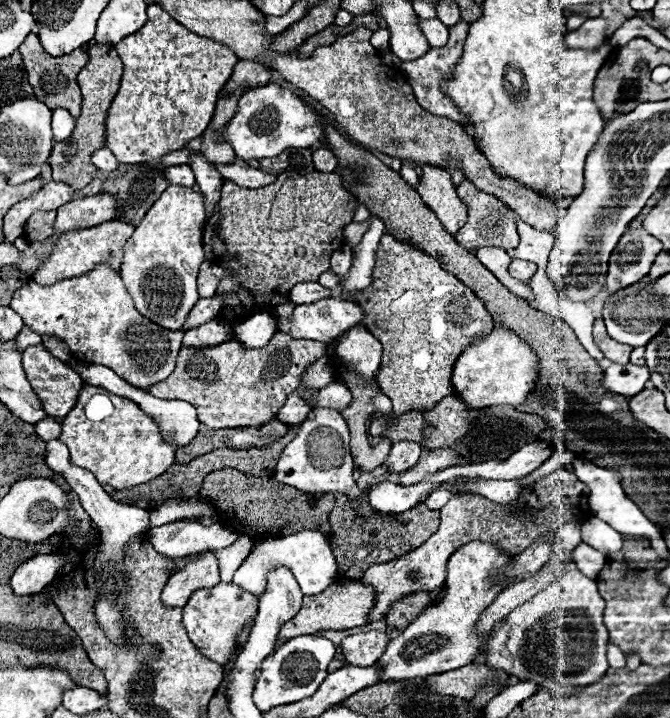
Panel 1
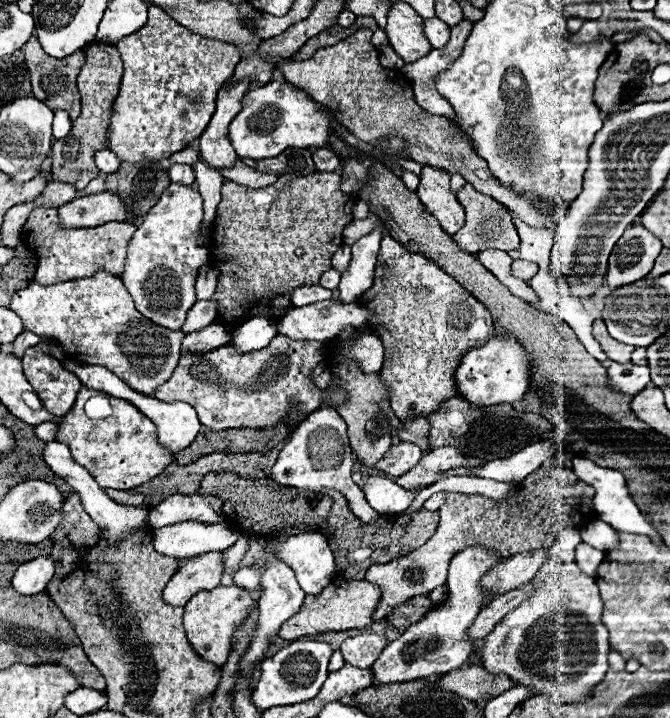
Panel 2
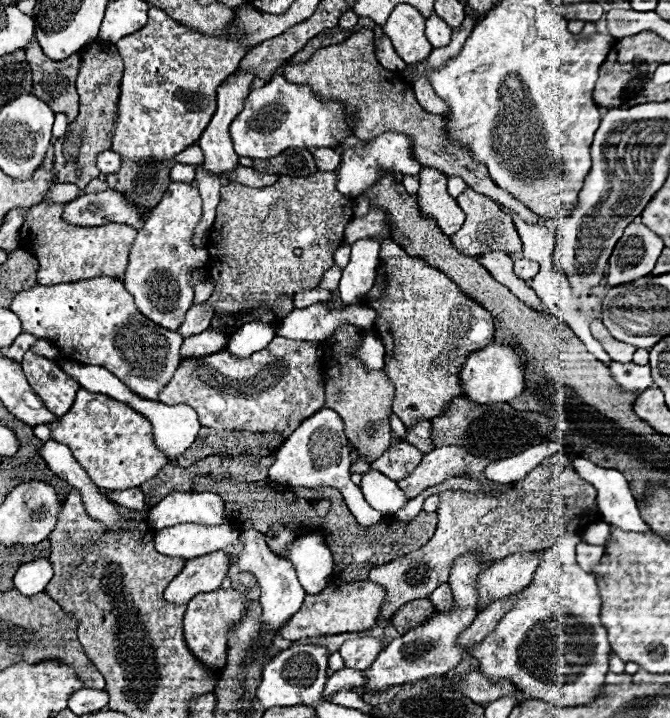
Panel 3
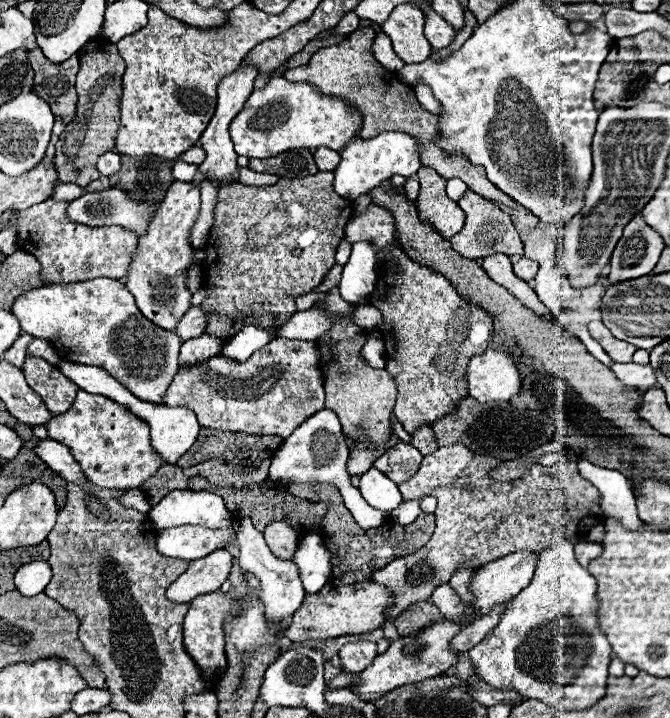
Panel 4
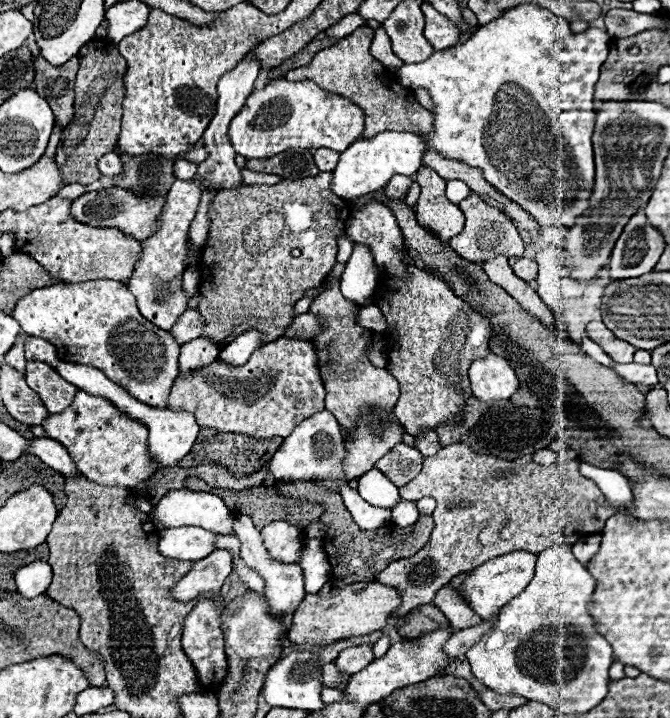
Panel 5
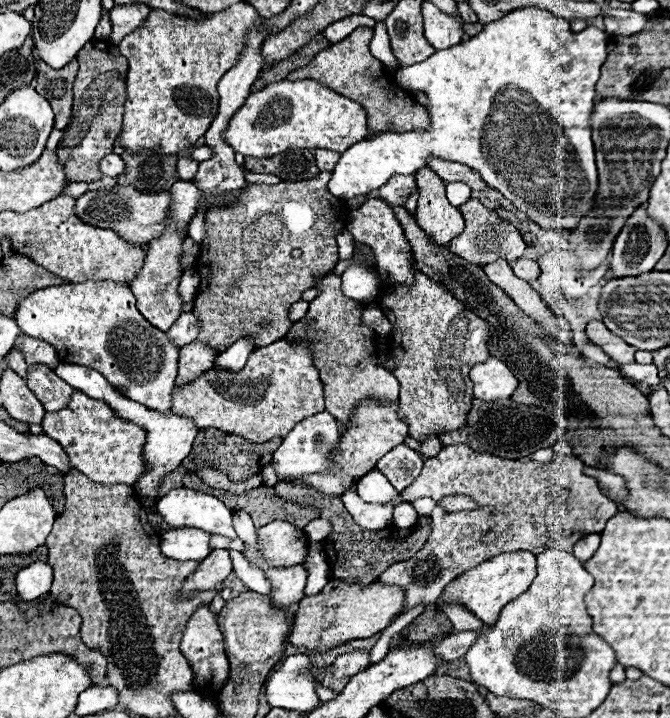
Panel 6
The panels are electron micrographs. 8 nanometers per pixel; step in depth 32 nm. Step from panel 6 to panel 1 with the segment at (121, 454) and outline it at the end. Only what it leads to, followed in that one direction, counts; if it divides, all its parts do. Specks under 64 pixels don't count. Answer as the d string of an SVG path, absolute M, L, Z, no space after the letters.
M84 386L76 406L64 416L58 436L70 448L72 464L90 470L96 480L114 490L126 490L150 482L174 464L174 446L162 442L158 424L134 402L108 394L102 388Z

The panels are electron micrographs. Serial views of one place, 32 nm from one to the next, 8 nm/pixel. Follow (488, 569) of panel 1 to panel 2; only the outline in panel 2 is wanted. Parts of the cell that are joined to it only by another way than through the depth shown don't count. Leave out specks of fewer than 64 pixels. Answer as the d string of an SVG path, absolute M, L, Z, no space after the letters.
M470 546L456 554L450 562L450 572L448 572L448 602L444 606L432 608L424 620L418 624L412 624L400 638L392 640L378 660L372 664L372 684L370 686L384 686L384 684L400 684L400 682L412 682L418 678L428 678L428 676L442 676L448 670L460 668L462 662L470 660L474 656L474 642L468 642L464 638L464 632L468 626L472 626L478 610L482 610L490 600L482 594L480 578L488 568L500 564L504 558L496 558L492 552L480 546Z

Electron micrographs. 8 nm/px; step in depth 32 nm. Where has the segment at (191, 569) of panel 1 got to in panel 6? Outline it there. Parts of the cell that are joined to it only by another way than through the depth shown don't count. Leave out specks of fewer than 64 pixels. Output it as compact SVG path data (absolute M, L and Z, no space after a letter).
M212 550L204 562L200 562L196 576L188 578L182 586L182 596L210 590L210 588L220 588L222 582L228 578L228 574L233 571L231 558L226 550Z

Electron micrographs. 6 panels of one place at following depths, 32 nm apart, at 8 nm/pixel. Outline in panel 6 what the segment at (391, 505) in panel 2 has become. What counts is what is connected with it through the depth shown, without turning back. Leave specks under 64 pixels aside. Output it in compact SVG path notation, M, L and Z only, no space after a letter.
M370 470L364 478L358 480L356 492L364 502L370 504L394 504L398 498L396 490L392 490L392 484L378 470Z

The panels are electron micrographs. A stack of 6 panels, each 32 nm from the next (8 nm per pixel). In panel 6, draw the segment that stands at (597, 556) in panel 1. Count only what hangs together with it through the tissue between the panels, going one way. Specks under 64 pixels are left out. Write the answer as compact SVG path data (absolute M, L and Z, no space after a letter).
M588 534L584 536L580 542L576 542L574 546L574 556L580 560L580 562L586 562L588 556L592 556L596 552L596 534Z

